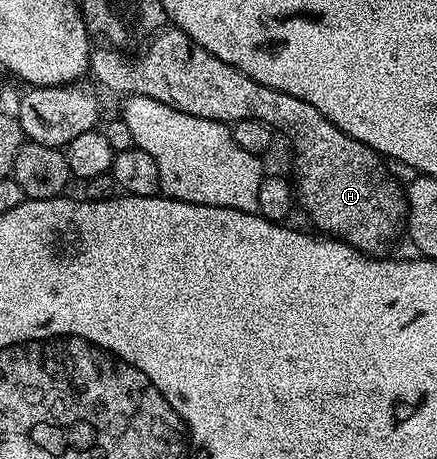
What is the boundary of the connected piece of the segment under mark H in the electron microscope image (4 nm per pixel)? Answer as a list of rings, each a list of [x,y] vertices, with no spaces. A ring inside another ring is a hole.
[[[163,28],[153,34],[150,43],[146,54],[135,61],[114,47],[95,48],[90,55],[89,72],[114,93],[150,97],[188,115],[223,123],[243,121],[247,119],[246,113],[250,113],[250,119],[260,119],[281,136],[283,133],[298,160],[293,177],[297,204],[306,208],[307,215],[314,220],[315,230],[334,240],[374,255],[398,232],[403,232],[406,194],[387,171],[385,160],[364,143],[340,131],[340,127],[320,115],[312,103],[304,103],[304,99],[284,95],[284,91],[248,79],[248,75],[236,71],[236,67],[195,47],[179,29]]]

